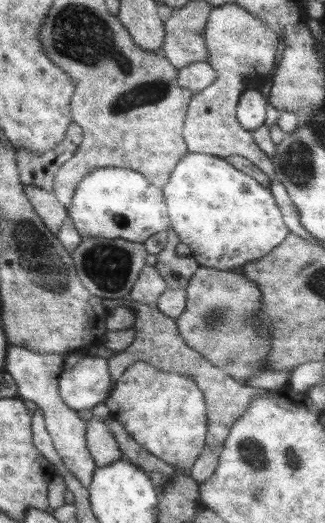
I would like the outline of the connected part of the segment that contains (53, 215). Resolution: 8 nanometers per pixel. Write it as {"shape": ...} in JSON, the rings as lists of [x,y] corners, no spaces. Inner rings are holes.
{"shape":[[[25,185],[23,186],[23,195],[27,197],[29,205],[33,207],[35,213],[43,220],[47,229],[51,233],[59,233],[61,224],[68,216],[68,211],[56,199],[53,191],[49,192],[33,185]]]}

